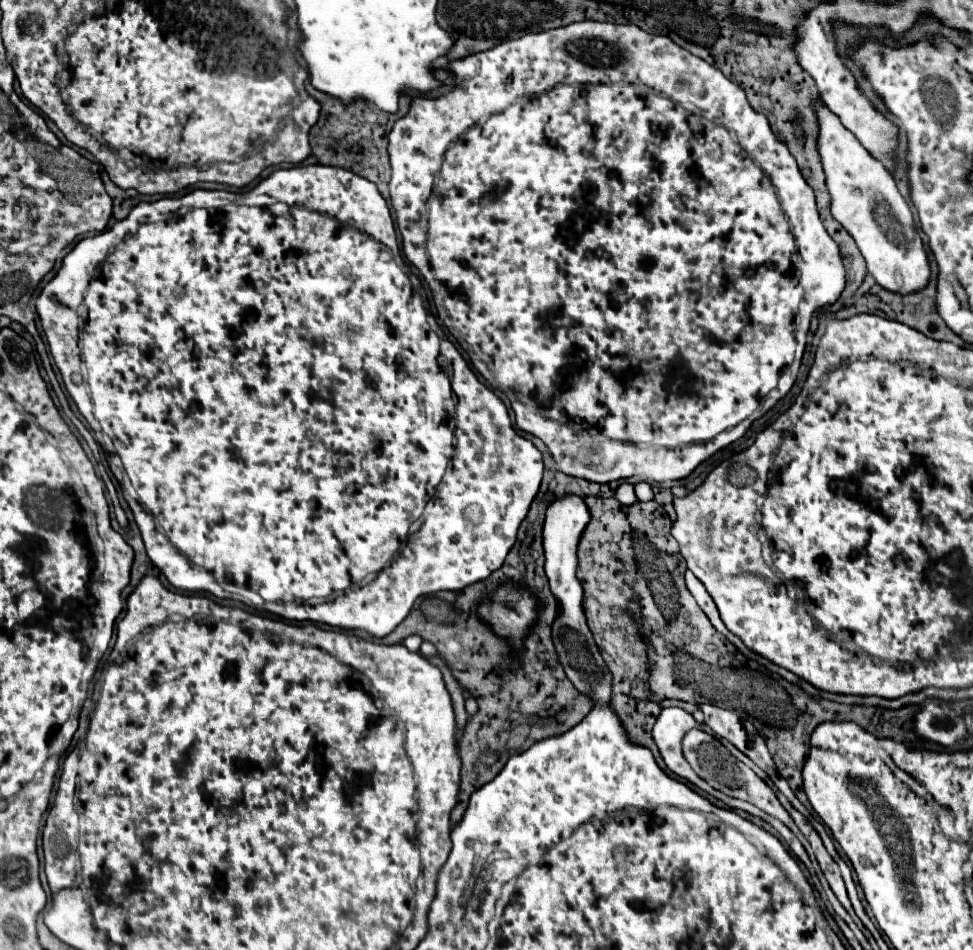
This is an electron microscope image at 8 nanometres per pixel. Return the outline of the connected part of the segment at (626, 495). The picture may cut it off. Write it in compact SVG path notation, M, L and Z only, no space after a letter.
M621 484L615 492L615 498L623 504L623 506L631 506L637 502L637 496L635 496L635 488L631 484Z

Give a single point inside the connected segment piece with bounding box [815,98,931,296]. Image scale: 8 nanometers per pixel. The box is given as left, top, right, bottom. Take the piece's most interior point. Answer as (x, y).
(864, 199)

